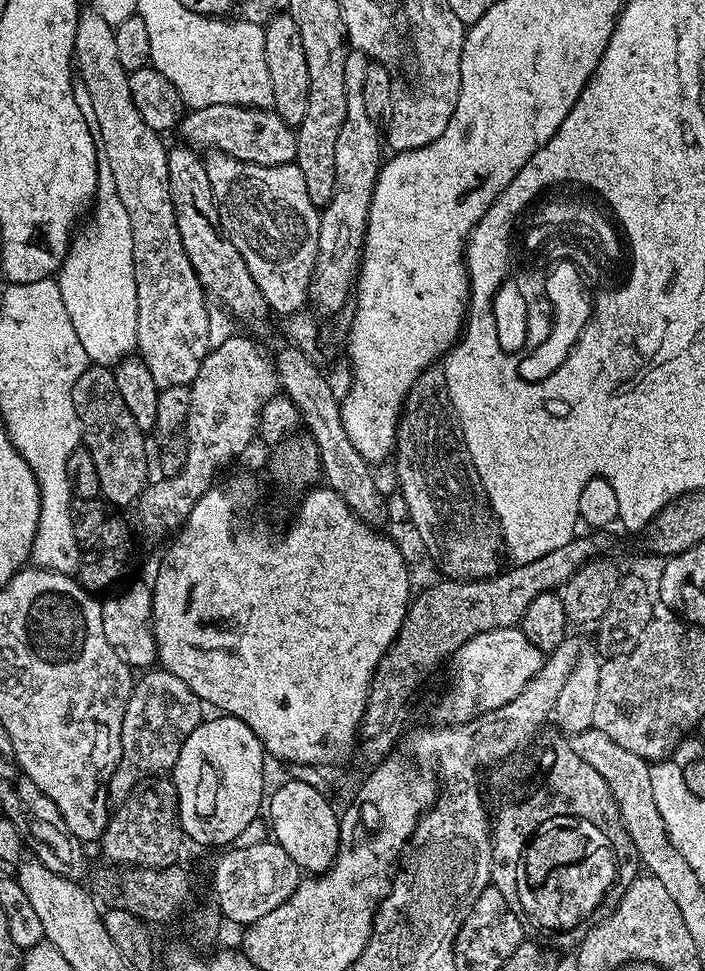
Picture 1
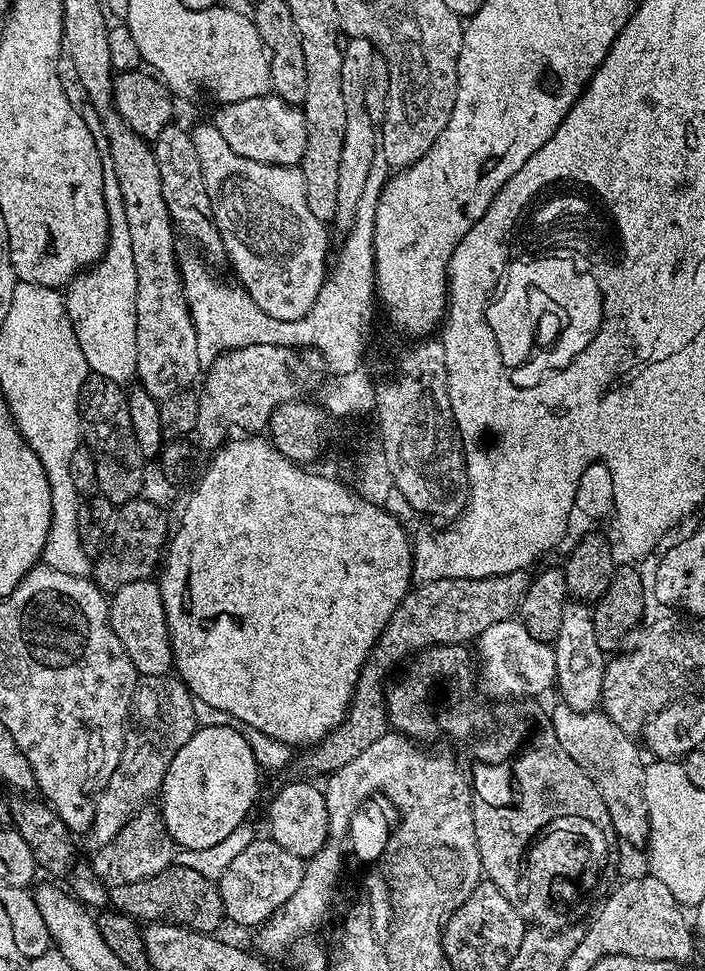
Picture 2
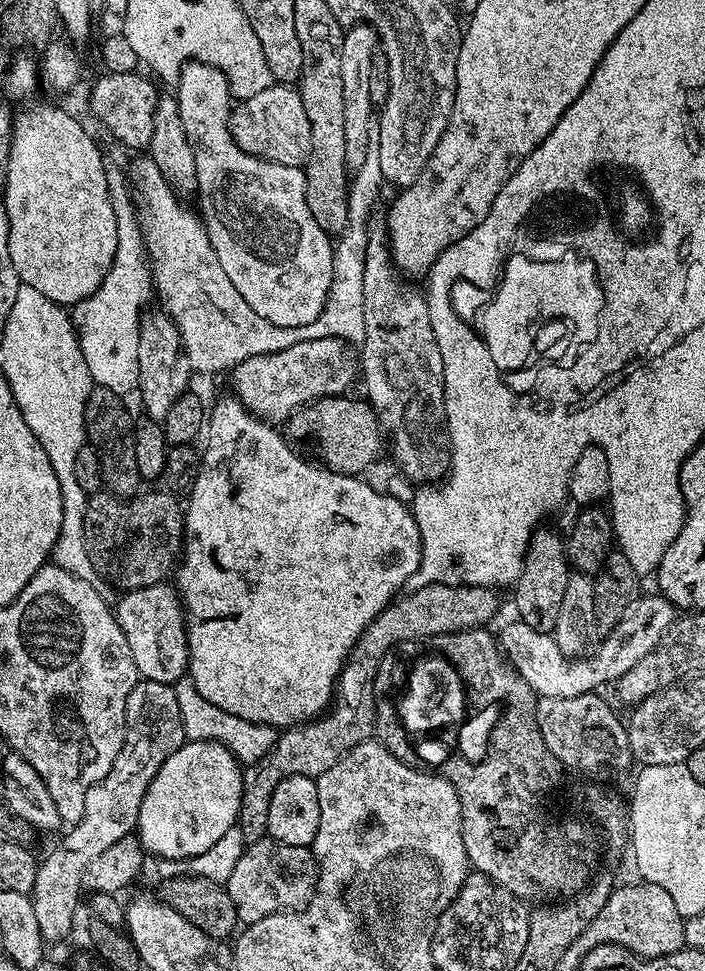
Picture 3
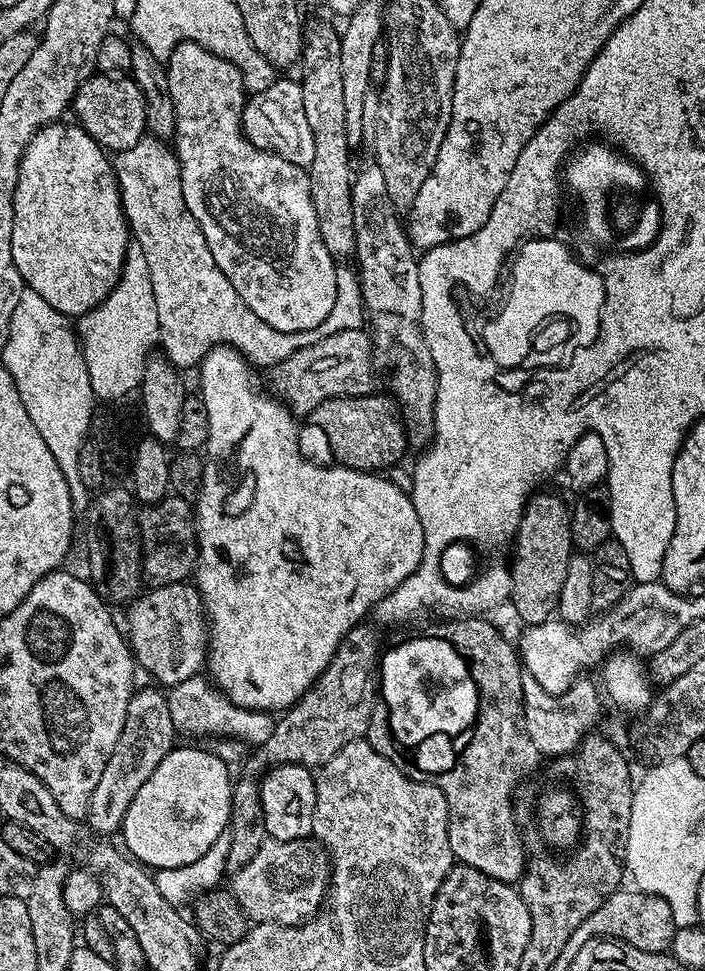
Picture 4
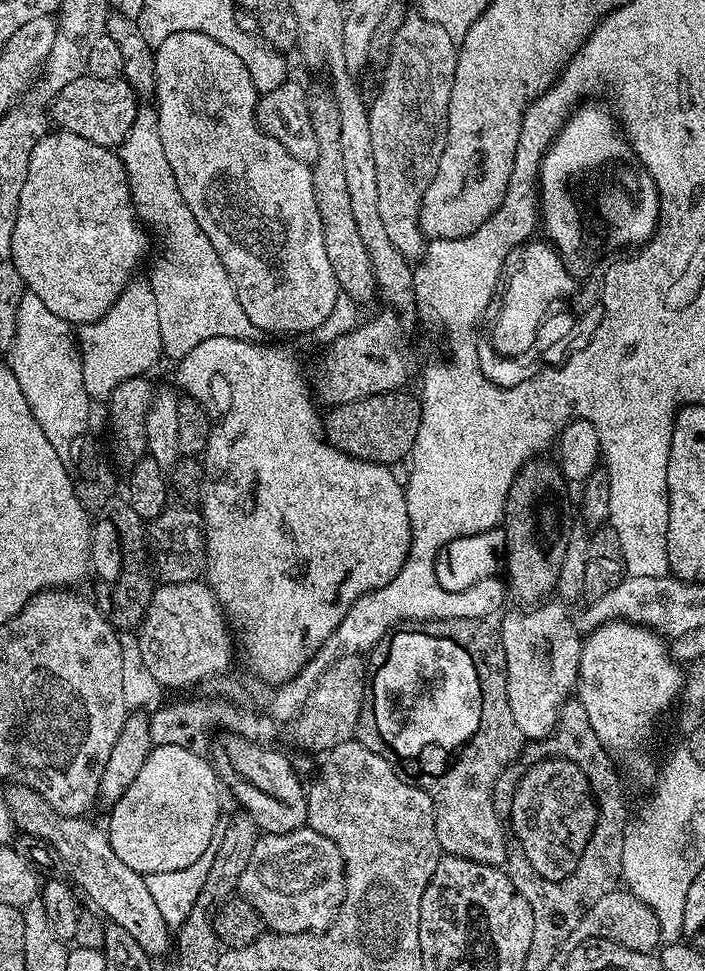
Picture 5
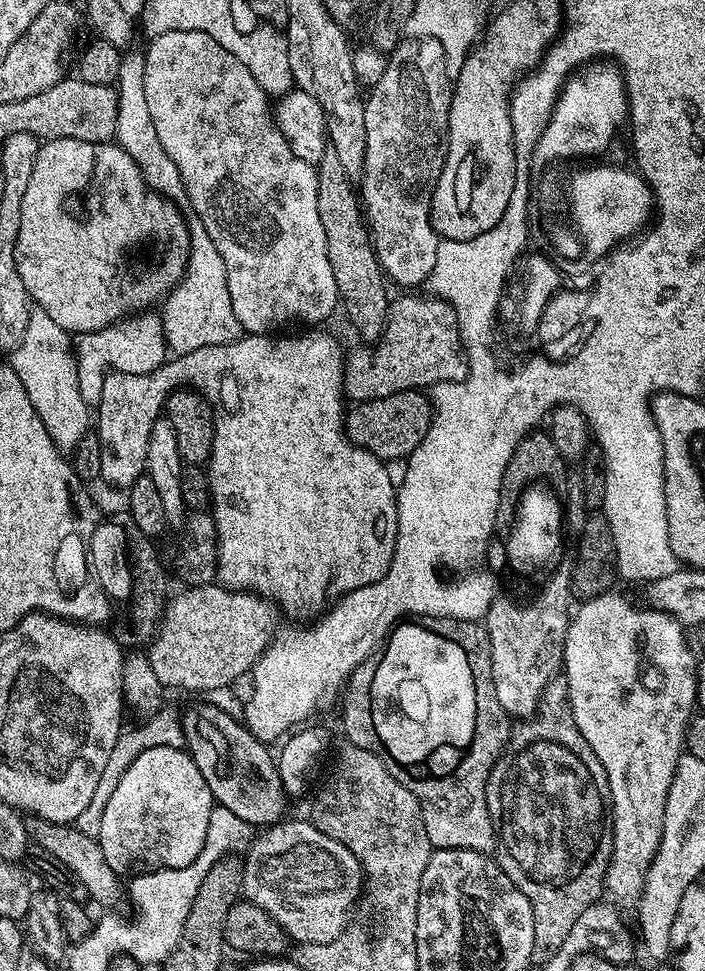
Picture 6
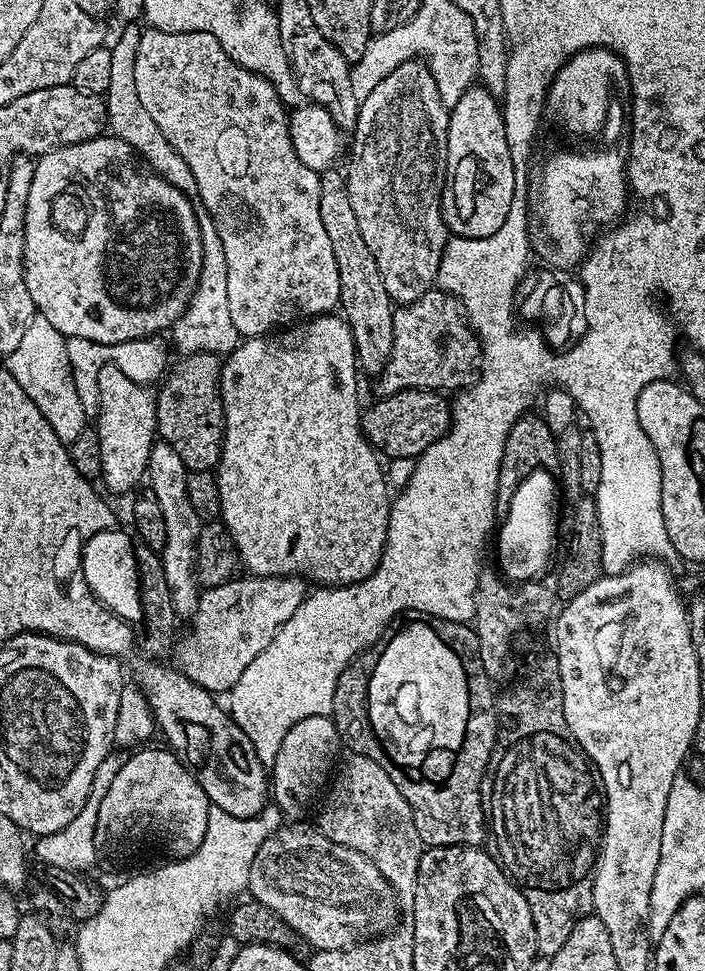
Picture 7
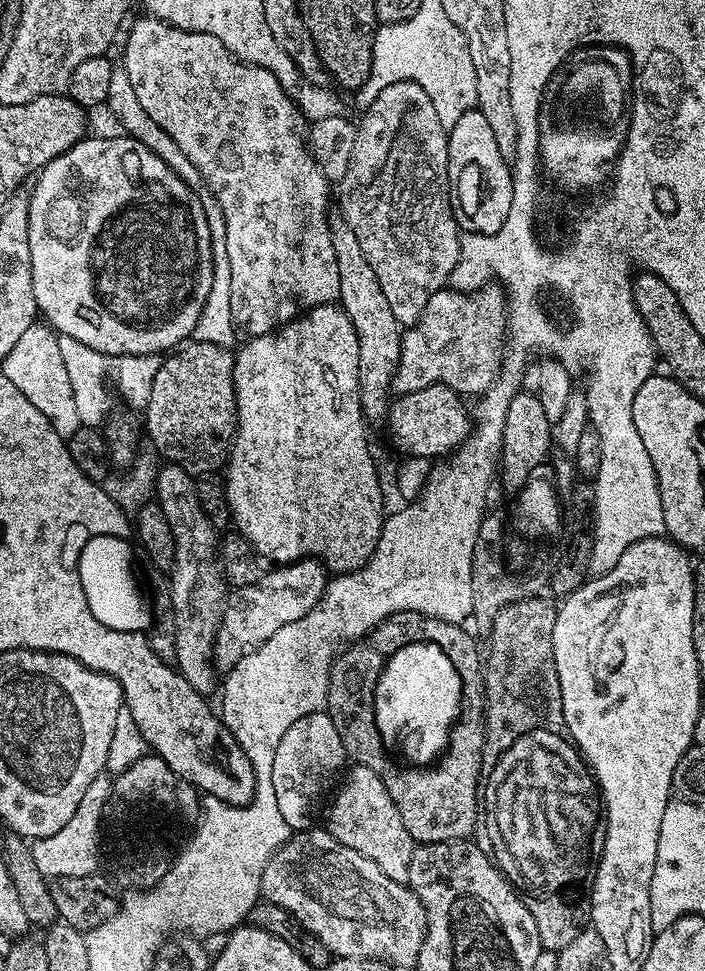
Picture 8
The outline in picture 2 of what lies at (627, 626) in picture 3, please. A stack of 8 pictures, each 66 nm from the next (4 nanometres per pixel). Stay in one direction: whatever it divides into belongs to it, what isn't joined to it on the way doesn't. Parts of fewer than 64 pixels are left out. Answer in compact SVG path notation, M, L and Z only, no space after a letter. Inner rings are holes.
M513 618L503 620L488 626L476 639L478 654L476 650L476 660L478 663L478 688L481 693L489 692L492 696L524 696L520 698L536 698L540 696L548 687L550 689L556 683L555 654L553 647L547 641L540 641L528 630L526 626Z

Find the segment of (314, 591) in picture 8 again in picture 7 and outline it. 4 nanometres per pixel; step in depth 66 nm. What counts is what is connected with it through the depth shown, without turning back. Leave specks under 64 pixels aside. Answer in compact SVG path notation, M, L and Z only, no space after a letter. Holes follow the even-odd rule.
M245 575L245 580L233 578L224 584L219 584L213 588L205 588L200 593L200 601L195 612L190 617L192 629L188 633L183 633L182 639L175 645L174 661L175 667L186 678L193 680L198 686L202 686L206 691L213 694L227 693L242 678L246 671L246 666L270 646L270 638L278 634L278 630L302 606L305 596L310 588L299 576L254 576Z

